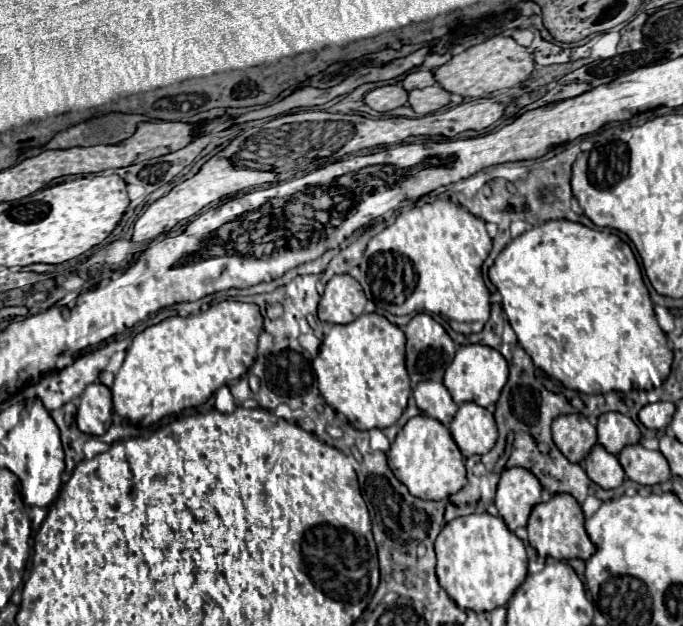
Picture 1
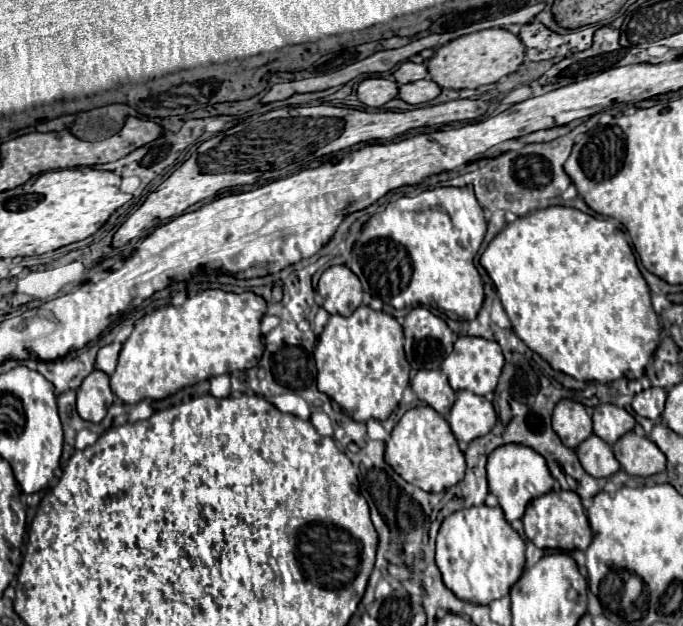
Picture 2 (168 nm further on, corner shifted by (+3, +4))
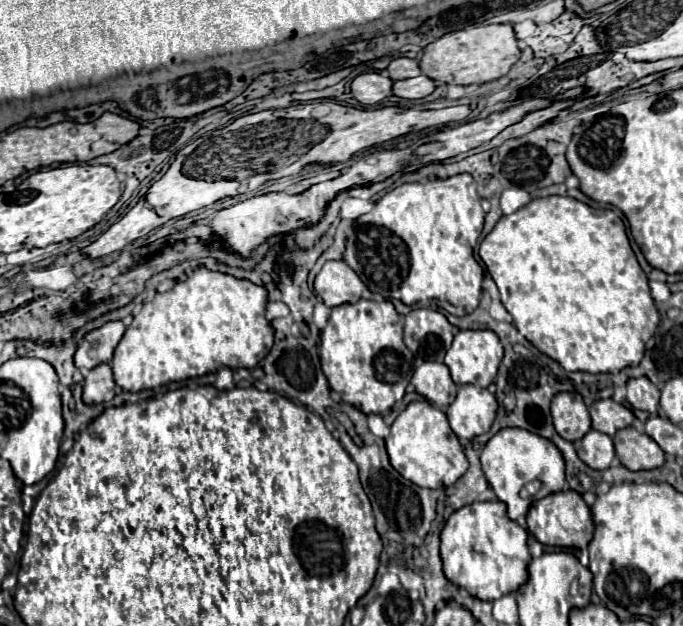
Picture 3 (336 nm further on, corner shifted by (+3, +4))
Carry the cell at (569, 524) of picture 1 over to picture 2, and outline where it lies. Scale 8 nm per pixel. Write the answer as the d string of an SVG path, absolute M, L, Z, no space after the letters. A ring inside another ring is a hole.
M549 491L549 493L533 499L527 505L523 525L525 525L527 539L533 545L537 545L539 549L549 549L549 551L581 549L581 551L585 551L593 539L581 499L573 491Z

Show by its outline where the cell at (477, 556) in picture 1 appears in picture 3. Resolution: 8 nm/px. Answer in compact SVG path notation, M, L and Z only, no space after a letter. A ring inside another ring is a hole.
M503 501L471 503L455 511L441 531L441 559L445 577L481 601L495 601L517 591L527 581L527 531L507 517Z

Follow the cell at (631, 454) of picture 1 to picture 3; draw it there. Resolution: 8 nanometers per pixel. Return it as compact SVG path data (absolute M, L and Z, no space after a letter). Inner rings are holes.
M635 427L619 429L613 437L617 459L631 471L657 469L665 463L663 449L645 433L639 433Z

